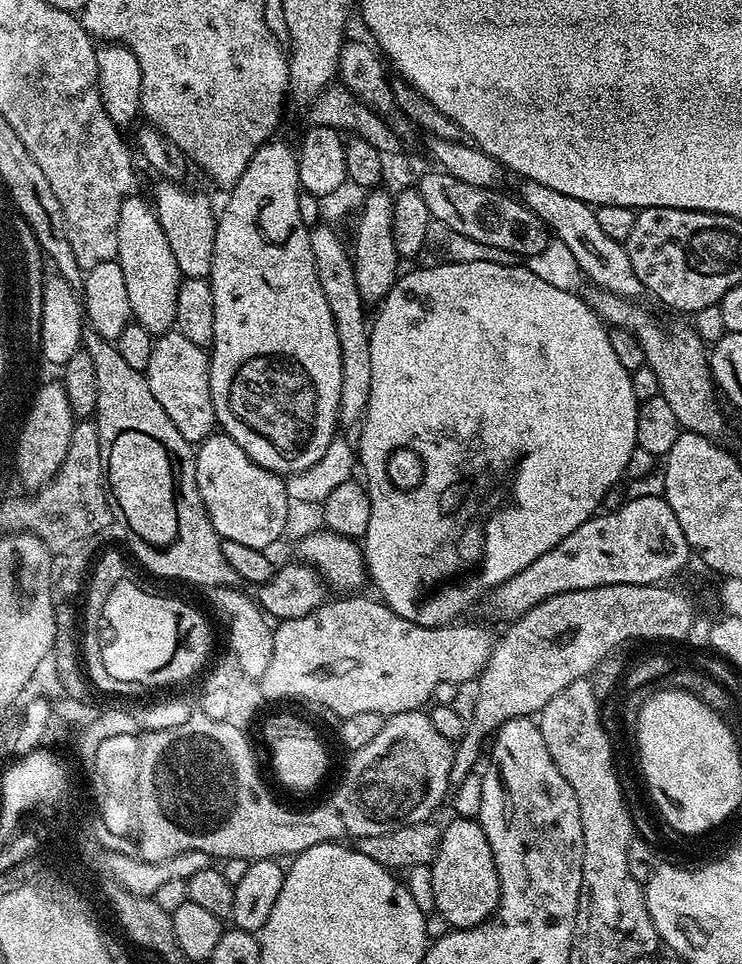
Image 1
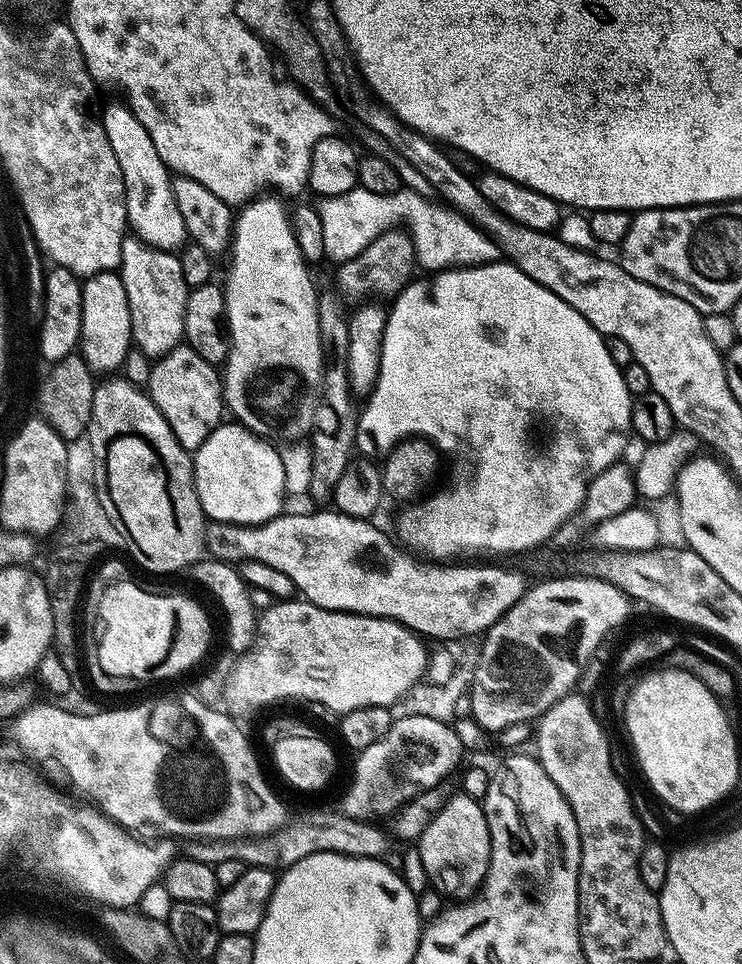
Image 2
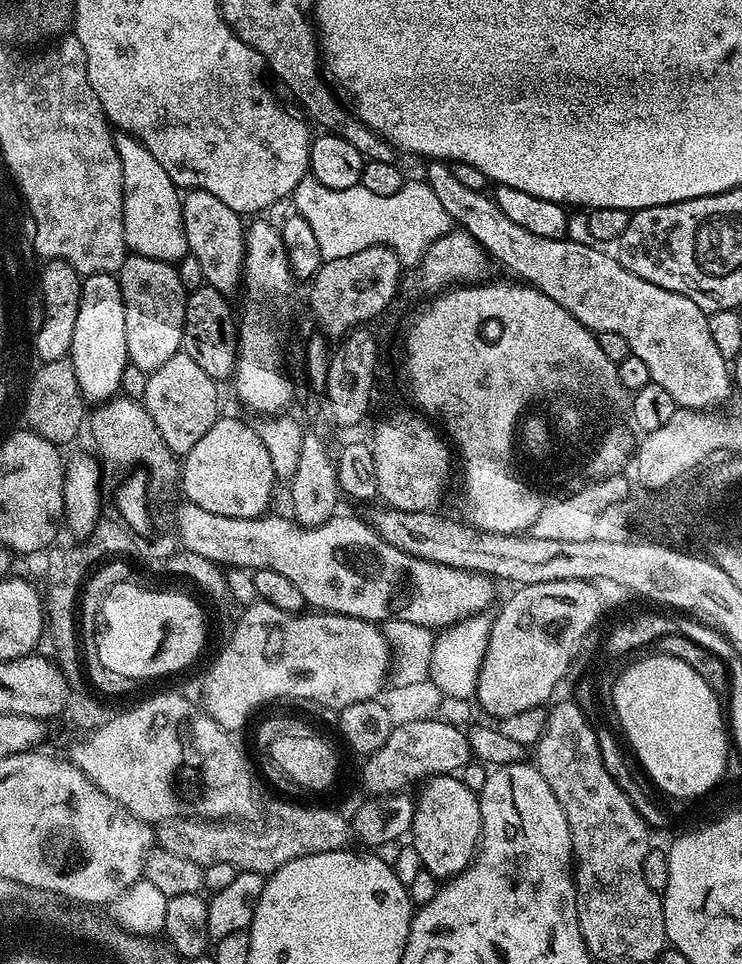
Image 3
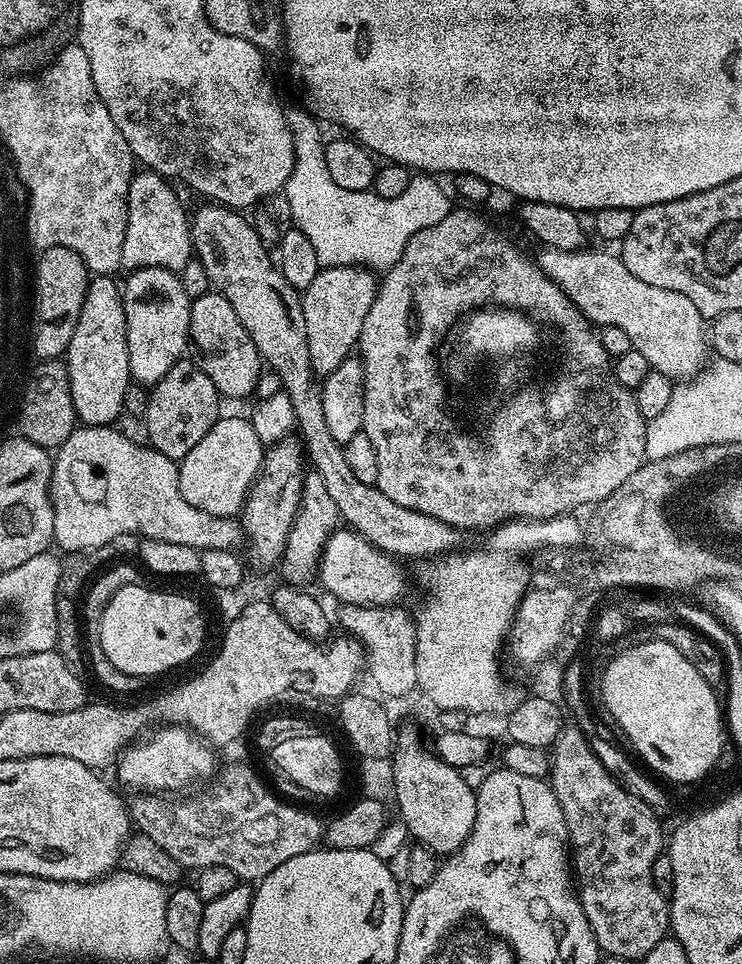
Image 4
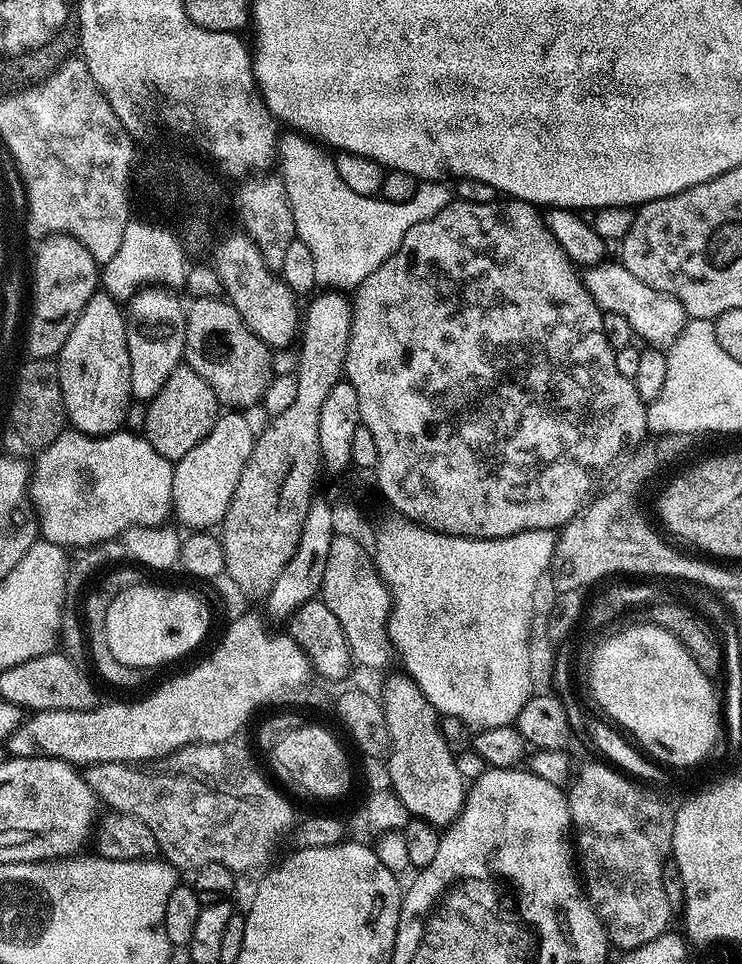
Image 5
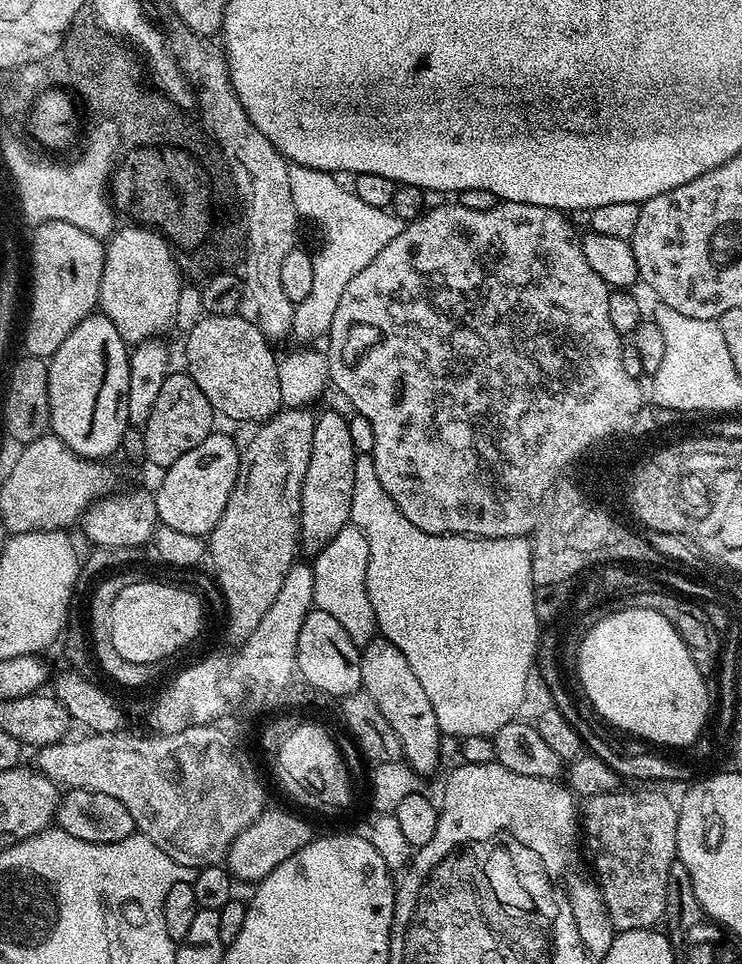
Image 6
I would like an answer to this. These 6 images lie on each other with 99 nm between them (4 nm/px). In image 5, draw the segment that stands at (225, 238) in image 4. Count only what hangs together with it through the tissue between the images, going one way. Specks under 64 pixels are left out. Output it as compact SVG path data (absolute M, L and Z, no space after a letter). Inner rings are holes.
M246 234L239 235L228 237L219 246L212 266L222 282L228 303L238 310L245 326L269 349L285 349L297 337L302 322L301 309L296 309L298 297L273 269L266 266L254 241Z

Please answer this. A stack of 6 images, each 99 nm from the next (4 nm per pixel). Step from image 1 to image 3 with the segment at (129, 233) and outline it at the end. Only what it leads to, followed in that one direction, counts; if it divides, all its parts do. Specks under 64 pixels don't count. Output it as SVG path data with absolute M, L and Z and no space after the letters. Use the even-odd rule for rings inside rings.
M129 254L118 273L122 302L126 310L126 350L128 359L138 369L149 373L158 370L174 358L174 354L181 351L184 342L184 315L188 301L182 282L176 273L176 264L167 264L165 260L155 260L145 256Z

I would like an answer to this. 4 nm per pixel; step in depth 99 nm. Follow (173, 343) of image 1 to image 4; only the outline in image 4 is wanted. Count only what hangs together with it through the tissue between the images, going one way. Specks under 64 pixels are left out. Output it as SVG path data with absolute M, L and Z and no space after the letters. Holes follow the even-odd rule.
M180 359L173 368L166 370L157 384L151 385L142 417L142 424L148 427L147 443L166 454L166 458L177 462L184 460L221 419L220 403L222 397L214 382L210 382L210 378L206 378L204 371L191 359Z

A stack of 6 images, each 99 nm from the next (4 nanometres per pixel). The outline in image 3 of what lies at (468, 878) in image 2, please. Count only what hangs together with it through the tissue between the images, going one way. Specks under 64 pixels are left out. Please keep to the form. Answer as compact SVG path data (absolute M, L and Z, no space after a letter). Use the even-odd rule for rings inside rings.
M449 774L447 776L434 776L431 777L423 785L424 788L420 792L420 796L415 797L416 801L416 813L412 819L412 831L410 833L410 844L418 850L418 858L420 859L423 871L429 872L430 875L437 878L451 878L456 876L459 872L464 872L468 869L469 864L472 863L479 847L480 847L480 802L477 793L474 793L468 789L464 783L458 779L455 775Z

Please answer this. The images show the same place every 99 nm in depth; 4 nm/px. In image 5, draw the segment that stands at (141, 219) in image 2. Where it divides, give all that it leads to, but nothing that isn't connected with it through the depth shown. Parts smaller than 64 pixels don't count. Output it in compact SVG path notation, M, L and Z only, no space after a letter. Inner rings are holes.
M129 222L126 234L122 234L122 246L118 246L118 254L110 258L108 264L102 268L102 288L109 296L117 298L131 298L149 286L159 286L164 290L183 289L186 284L186 263L184 264L184 248L176 241L172 232L164 228L155 228L152 224L136 224Z

